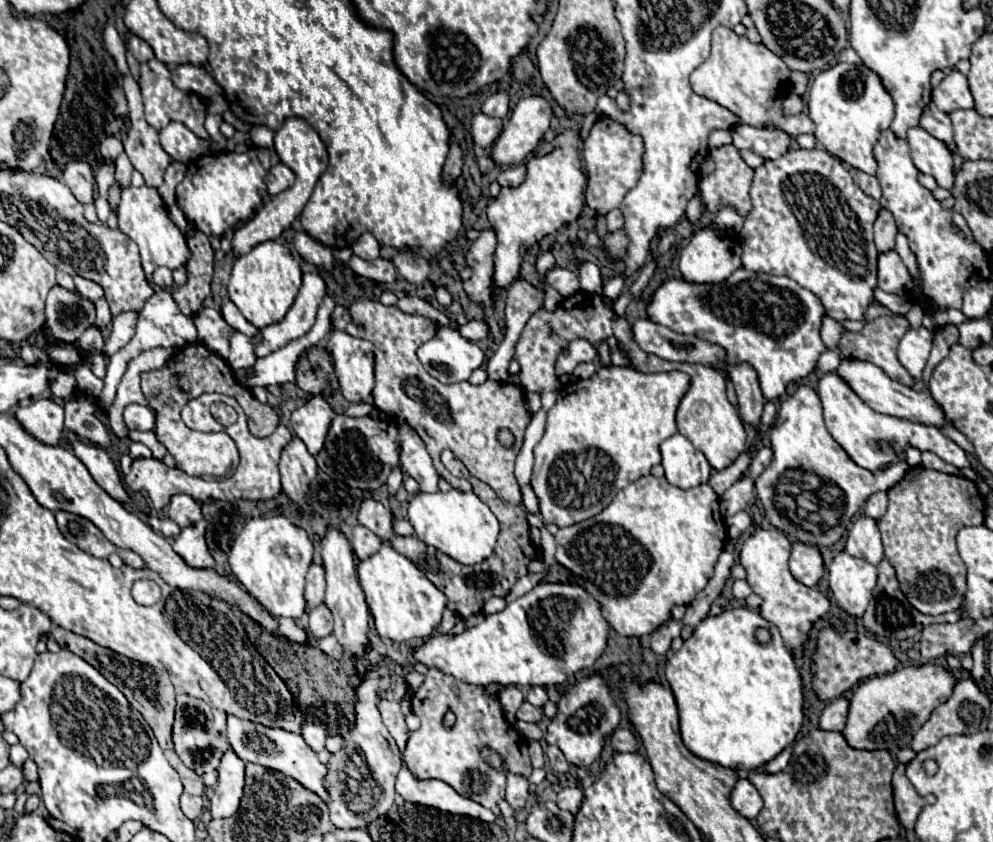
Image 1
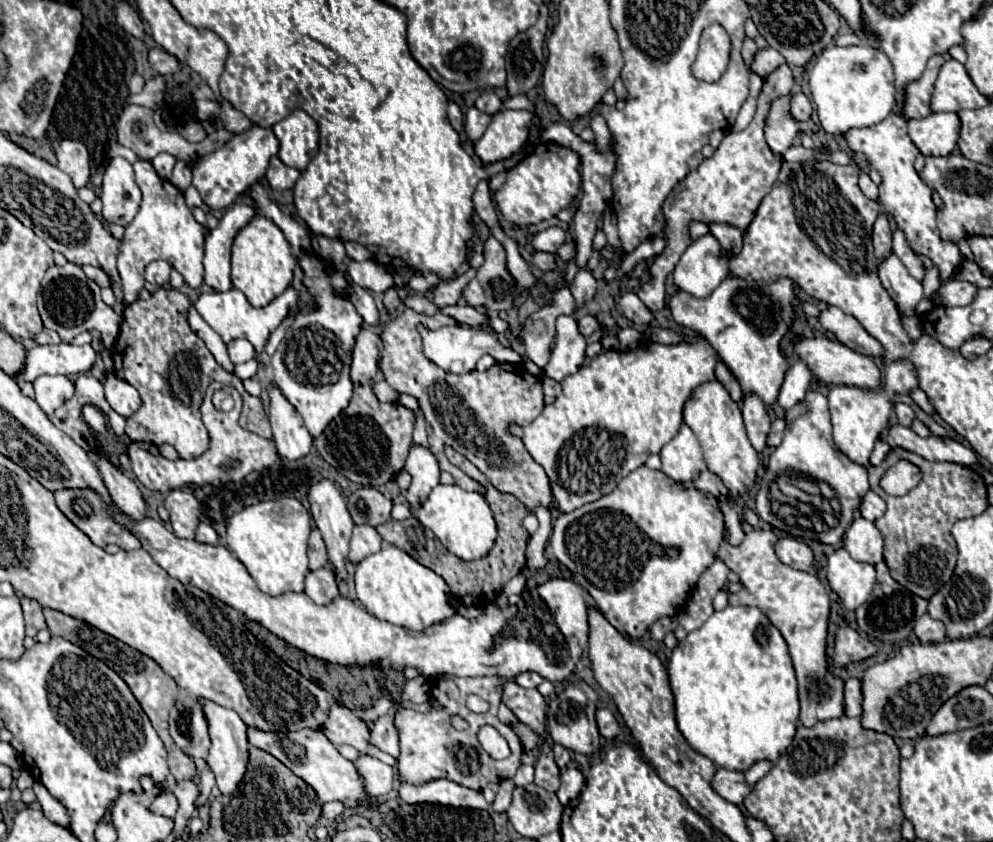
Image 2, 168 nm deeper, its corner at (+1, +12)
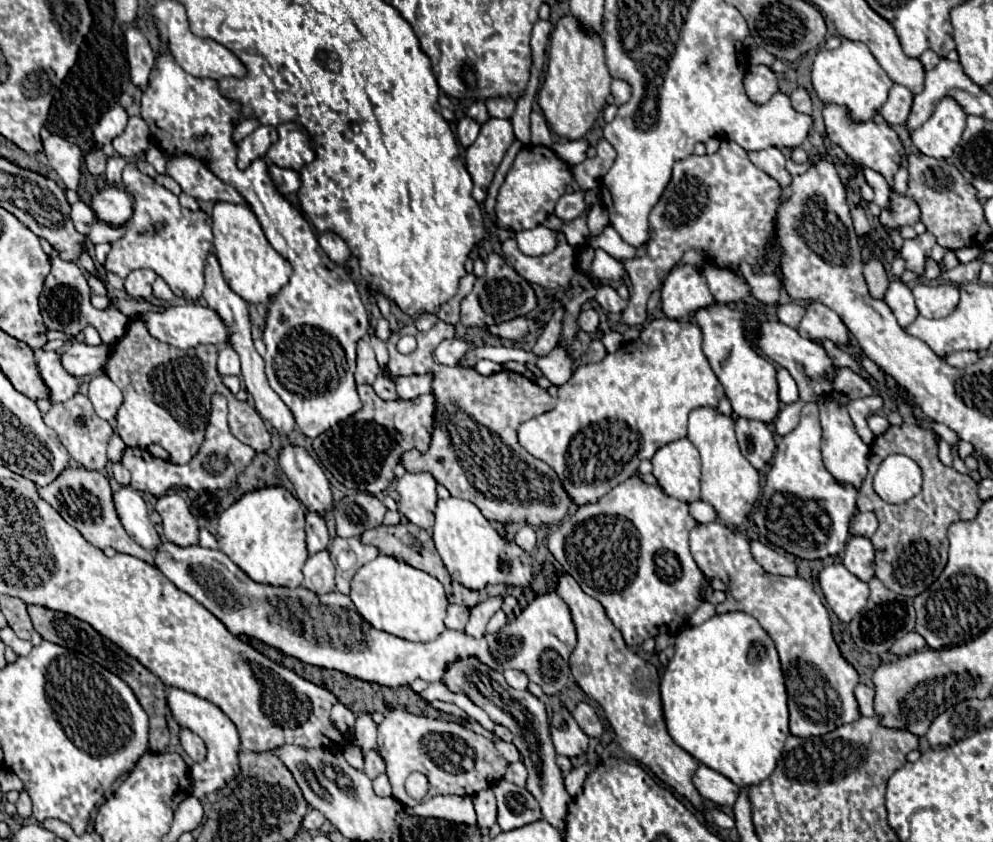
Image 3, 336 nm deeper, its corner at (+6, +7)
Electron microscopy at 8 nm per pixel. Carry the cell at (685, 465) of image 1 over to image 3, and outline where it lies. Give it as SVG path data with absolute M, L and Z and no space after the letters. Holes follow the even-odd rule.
M683 437L679 441L663 445L651 459L653 475L659 487L683 503L699 499L701 459L693 443Z

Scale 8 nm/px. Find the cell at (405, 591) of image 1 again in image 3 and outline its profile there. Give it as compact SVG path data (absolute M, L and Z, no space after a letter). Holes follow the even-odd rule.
M379 555L357 571L349 597L365 621L395 637L407 641L433 641L445 631L443 619L447 615L449 601L443 585L425 571L419 571L389 555Z

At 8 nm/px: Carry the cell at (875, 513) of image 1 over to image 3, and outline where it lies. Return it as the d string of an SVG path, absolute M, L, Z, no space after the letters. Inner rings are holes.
M857 513L851 529L853 529L853 535L861 535L861 537L871 539L871 535L877 529L877 519L873 513Z

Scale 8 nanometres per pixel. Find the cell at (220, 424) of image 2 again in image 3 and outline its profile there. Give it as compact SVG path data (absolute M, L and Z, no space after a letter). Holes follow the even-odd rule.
M213 395L213 409L209 427L205 431L205 441L199 447L197 455L185 463L185 465L173 465L171 461L163 461L153 457L147 449L133 449L127 447L121 459L121 465L131 473L131 489L151 493L155 497L161 497L171 487L191 487L193 491L215 491L228 489L236 485L239 473L253 461L255 451L235 439L227 427L227 401L223 395Z

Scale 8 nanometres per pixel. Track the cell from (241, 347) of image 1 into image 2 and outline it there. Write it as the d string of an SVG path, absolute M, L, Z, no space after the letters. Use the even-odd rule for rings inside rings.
M238 338L238 340L232 340L228 344L228 354L230 354L230 360L234 364L240 364L240 362L246 362L246 360L250 360L254 356L254 348L250 346L250 342Z

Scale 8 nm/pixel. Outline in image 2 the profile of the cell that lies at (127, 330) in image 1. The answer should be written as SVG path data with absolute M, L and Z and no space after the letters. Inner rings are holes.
M138 160L134 164L134 174L136 174L136 184L142 192L142 202L138 214L126 226L122 238L122 250L118 254L118 272L124 288L124 298L122 298L124 306L130 306L132 302L138 300L138 294L144 288L144 268L152 260L170 262L192 288L198 288L204 278L202 258L204 258L206 230L194 220L192 212L184 202L182 192L172 182L160 178L150 162Z

